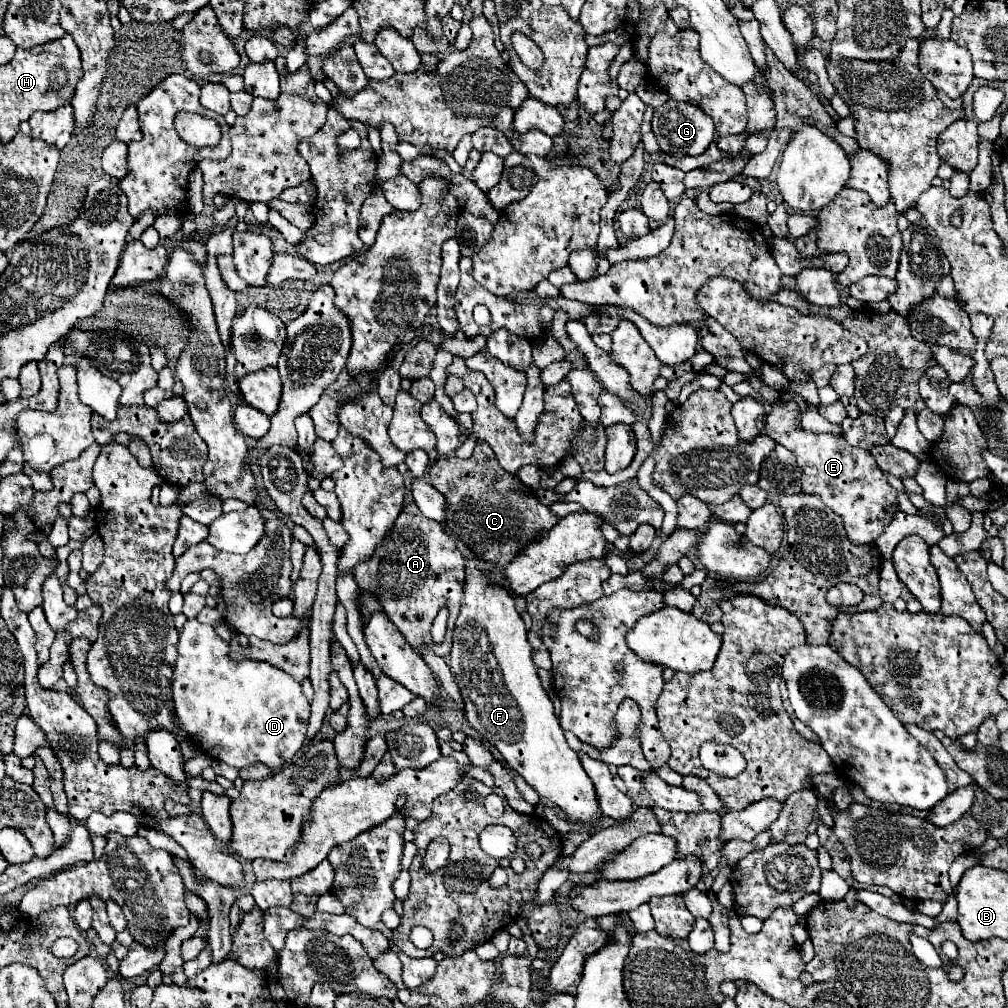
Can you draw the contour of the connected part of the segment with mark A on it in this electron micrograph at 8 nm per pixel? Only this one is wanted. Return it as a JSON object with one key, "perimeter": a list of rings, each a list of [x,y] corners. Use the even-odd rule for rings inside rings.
{"perimeter":[[[415,503],[403,507],[393,529],[379,543],[375,555],[359,563],[353,571],[355,581],[361,591],[377,597],[383,607],[383,613],[393,625],[409,639],[409,645],[421,655],[423,645],[435,649],[437,655],[445,657],[451,651],[451,634],[455,628],[457,615],[461,608],[461,589],[465,581],[463,573],[463,555],[455,545],[455,539],[437,523],[427,519]],[[447,605],[449,618],[445,641],[433,645],[431,626],[439,609]]]}

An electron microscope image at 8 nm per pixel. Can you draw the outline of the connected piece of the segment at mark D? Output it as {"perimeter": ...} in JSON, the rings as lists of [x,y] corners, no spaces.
{"perimeter":[[[189,619],[179,633],[179,657],[173,671],[173,701],[175,717],[183,729],[191,735],[193,743],[213,759],[219,759],[235,769],[243,769],[257,761],[269,765],[273,771],[281,769],[291,757],[303,747],[307,723],[309,723],[309,701],[289,673],[259,661],[235,663],[227,657],[229,643],[223,641],[211,625],[203,625],[197,619]]]}

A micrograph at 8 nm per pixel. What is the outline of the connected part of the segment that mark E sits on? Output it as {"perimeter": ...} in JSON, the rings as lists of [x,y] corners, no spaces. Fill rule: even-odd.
{"perimeter":[[[795,401],[773,405],[773,411],[765,419],[765,433],[797,455],[797,465],[803,471],[803,493],[821,495],[825,505],[843,517],[847,537],[855,545],[875,543],[893,519],[893,511],[897,509],[897,491],[887,483],[869,451],[849,445],[839,435],[815,435],[805,429],[797,429],[797,415],[799,407]]]}

